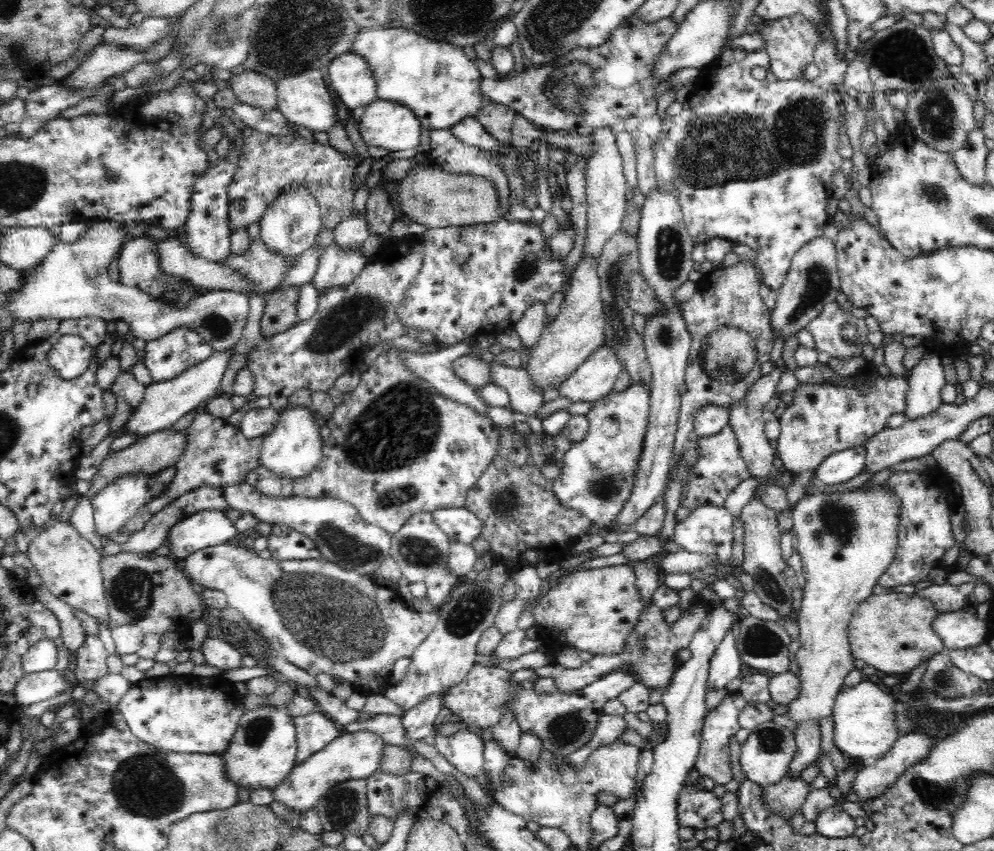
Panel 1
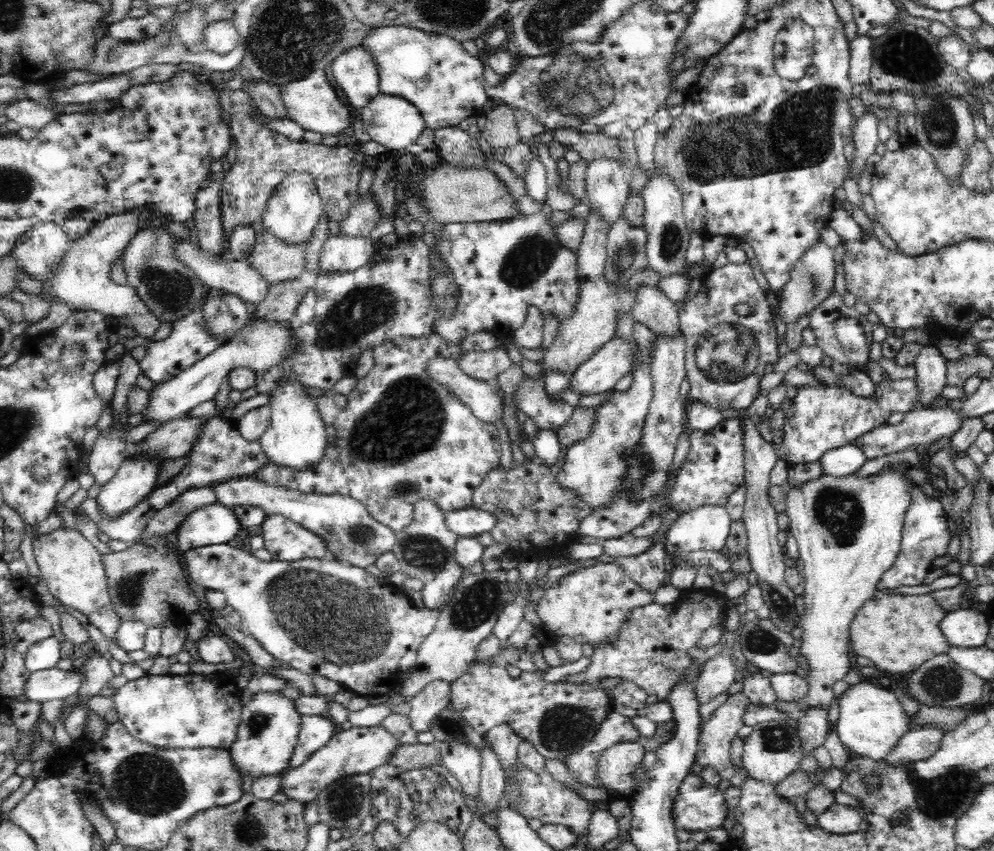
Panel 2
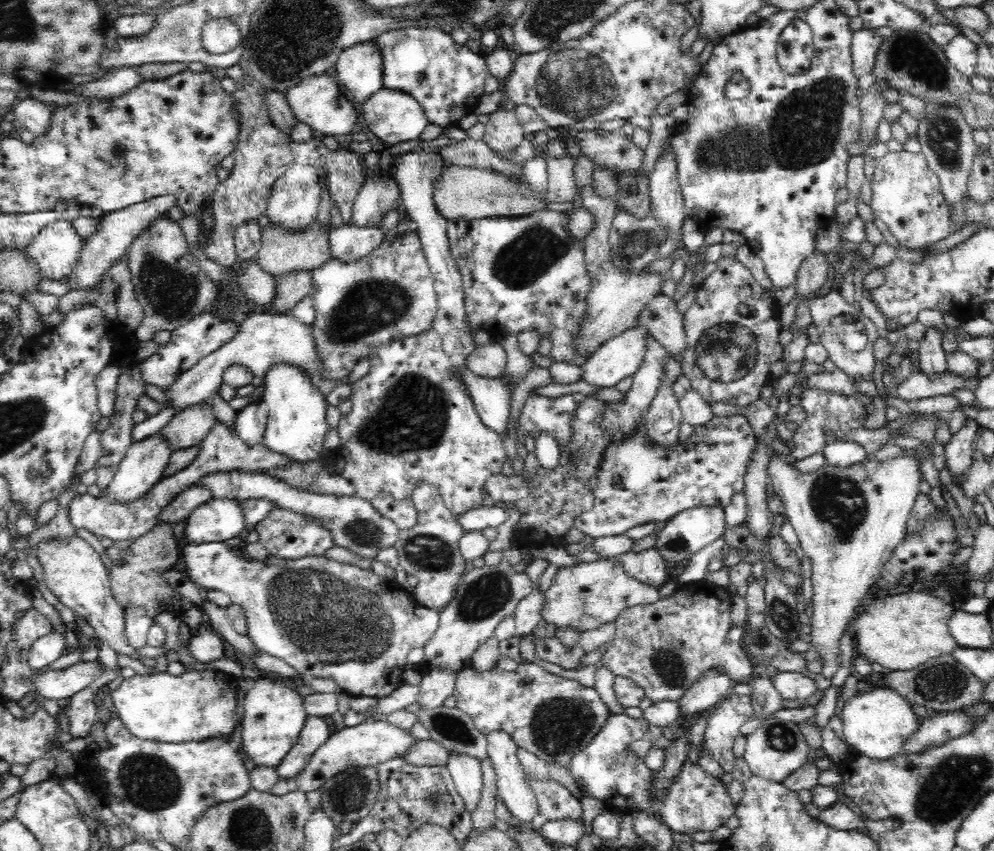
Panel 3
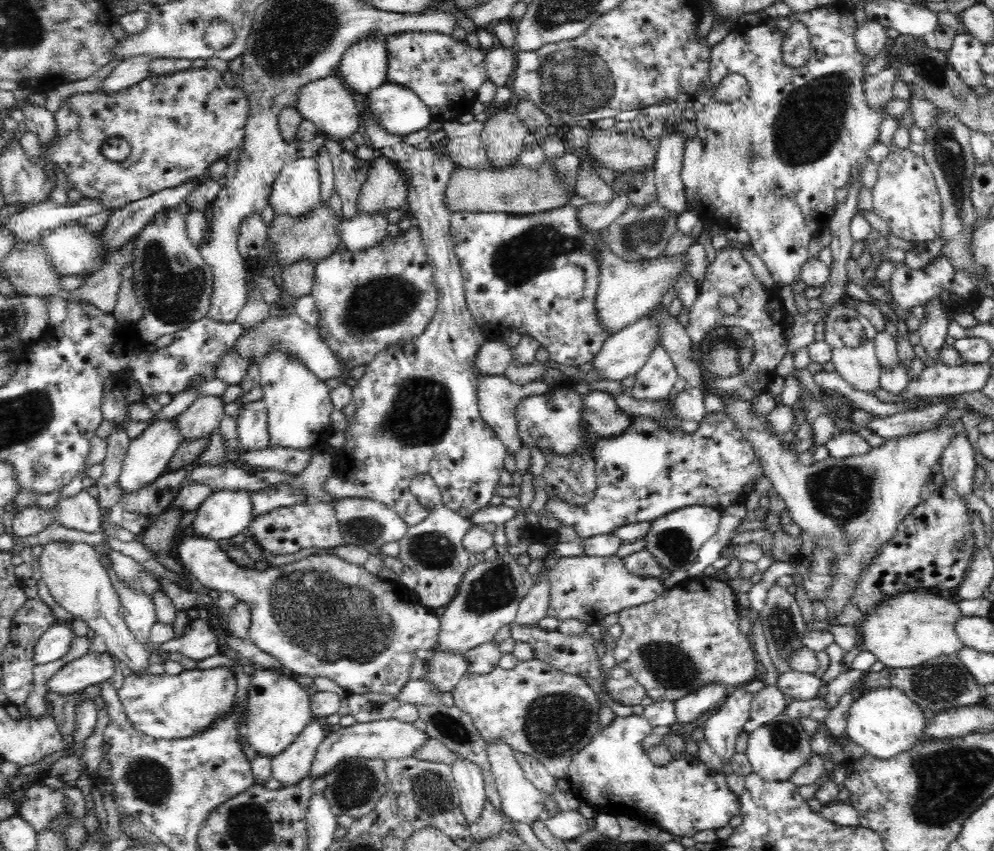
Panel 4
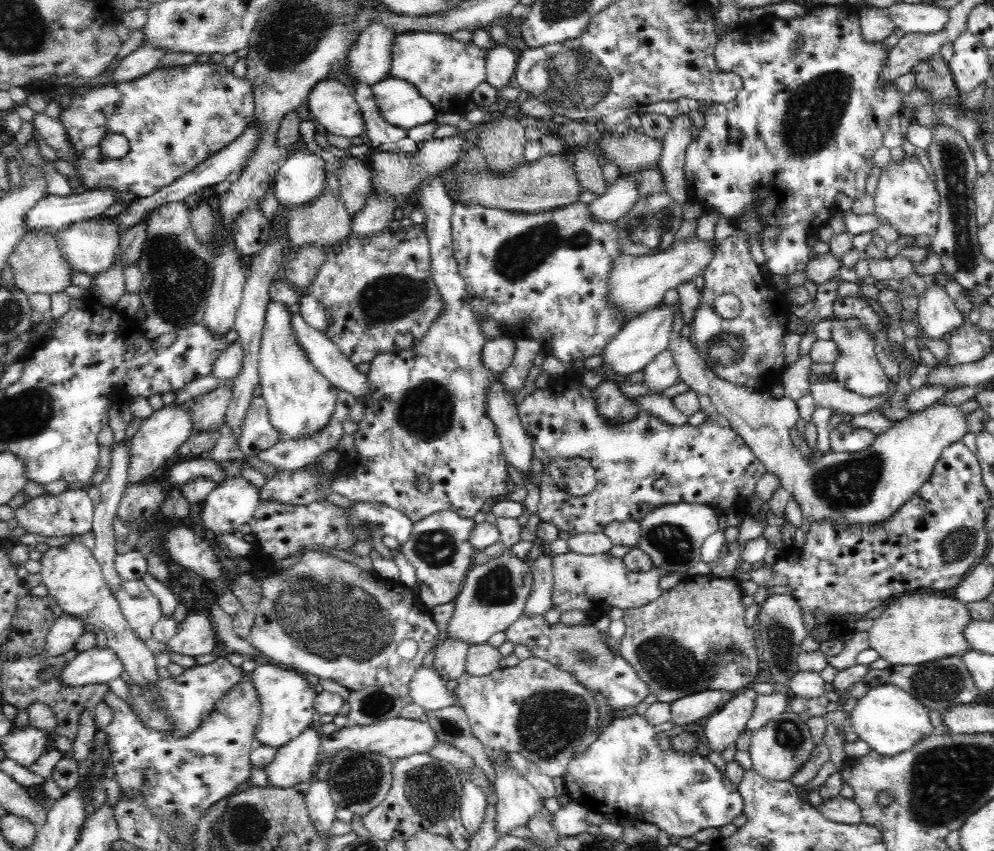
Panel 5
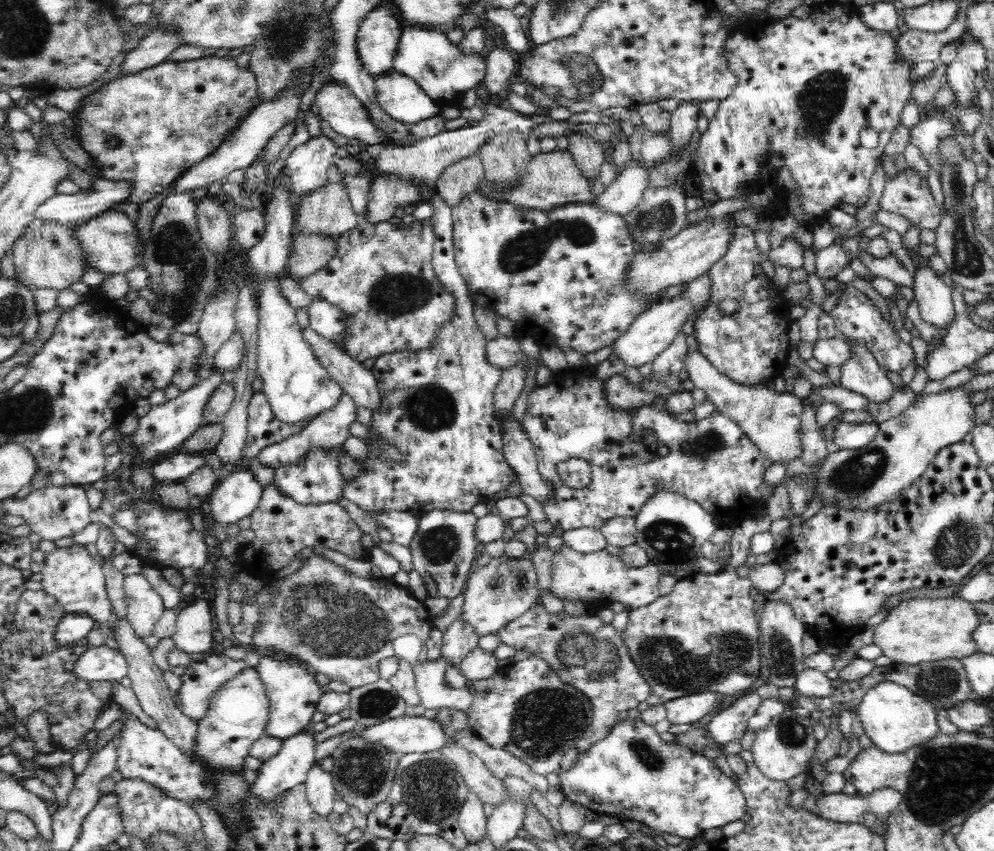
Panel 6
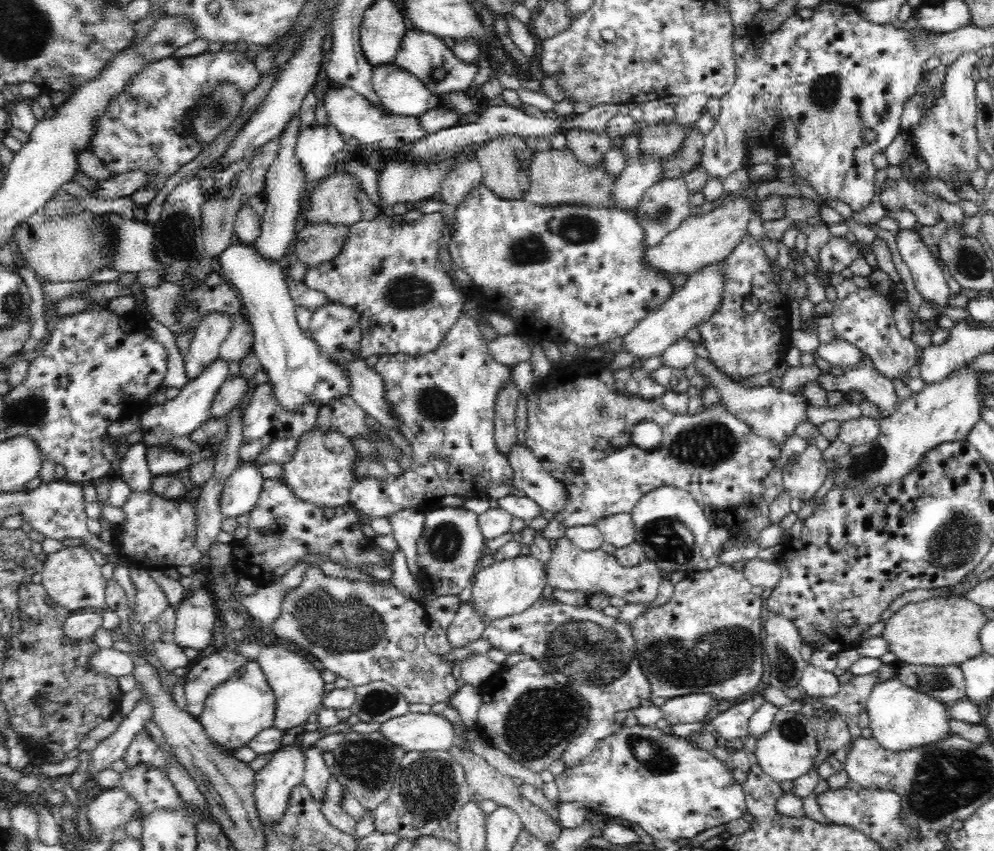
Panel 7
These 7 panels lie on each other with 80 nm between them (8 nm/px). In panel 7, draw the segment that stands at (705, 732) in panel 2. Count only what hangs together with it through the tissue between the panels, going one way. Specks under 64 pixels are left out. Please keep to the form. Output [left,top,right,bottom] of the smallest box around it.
[711,695,764,741]

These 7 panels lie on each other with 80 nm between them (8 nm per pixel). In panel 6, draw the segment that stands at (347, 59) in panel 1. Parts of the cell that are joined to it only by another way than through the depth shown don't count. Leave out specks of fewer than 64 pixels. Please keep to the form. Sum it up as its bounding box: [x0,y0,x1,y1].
[356,6,403,78]

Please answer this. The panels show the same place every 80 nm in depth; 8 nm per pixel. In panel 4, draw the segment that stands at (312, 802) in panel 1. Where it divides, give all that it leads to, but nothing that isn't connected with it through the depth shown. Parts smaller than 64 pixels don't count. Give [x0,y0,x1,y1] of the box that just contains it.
[307,719,428,782]

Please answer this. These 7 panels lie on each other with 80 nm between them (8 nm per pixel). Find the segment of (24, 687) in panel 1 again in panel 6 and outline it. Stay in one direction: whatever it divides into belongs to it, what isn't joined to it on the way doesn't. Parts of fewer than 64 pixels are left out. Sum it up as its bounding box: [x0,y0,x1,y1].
[72,645,128,681]

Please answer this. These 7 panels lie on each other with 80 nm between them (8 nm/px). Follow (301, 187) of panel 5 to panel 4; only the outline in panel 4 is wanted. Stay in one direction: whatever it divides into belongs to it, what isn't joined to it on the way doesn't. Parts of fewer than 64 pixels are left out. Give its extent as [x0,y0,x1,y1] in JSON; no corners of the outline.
[269,157,320,218]

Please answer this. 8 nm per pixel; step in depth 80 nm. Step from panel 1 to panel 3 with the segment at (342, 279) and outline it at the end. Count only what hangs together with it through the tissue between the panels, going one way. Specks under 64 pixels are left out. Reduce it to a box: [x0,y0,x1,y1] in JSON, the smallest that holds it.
[328,222,385,263]

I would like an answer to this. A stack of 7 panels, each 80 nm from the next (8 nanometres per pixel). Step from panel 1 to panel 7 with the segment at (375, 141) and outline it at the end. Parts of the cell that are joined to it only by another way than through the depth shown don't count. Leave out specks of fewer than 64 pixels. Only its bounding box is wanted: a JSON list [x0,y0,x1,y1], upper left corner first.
[372,63,442,118]

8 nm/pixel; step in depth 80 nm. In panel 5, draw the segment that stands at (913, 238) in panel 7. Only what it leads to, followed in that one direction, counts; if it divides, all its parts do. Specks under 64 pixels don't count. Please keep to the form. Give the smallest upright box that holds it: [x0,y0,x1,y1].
[917,284,964,340]

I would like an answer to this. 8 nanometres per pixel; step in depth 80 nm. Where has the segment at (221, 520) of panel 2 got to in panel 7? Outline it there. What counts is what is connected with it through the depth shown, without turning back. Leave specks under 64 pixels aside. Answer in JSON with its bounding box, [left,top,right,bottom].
[220,461,264,518]

